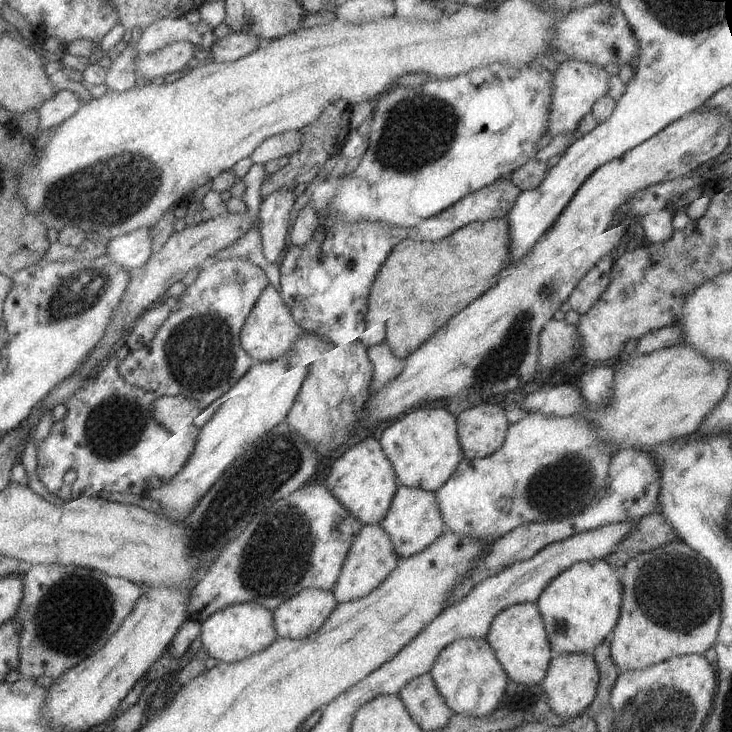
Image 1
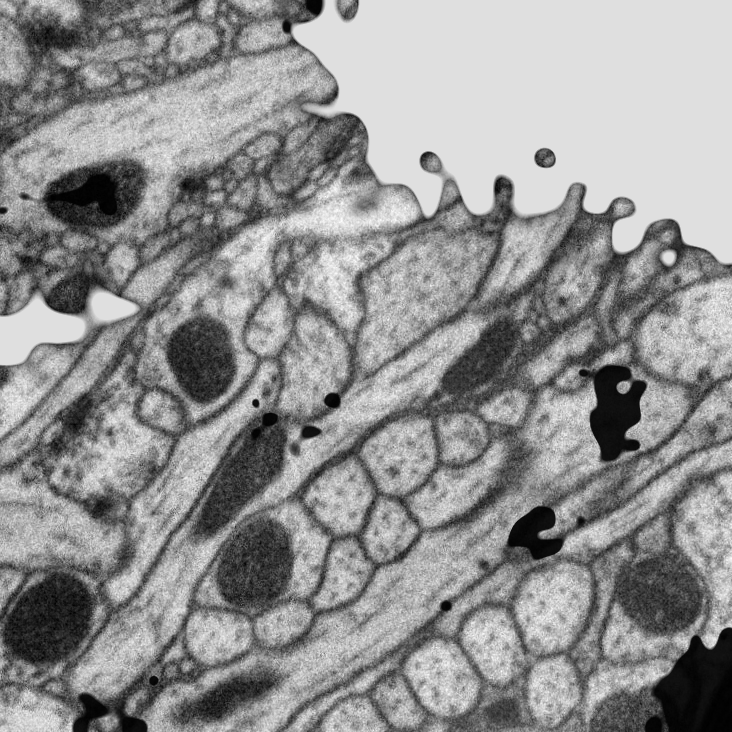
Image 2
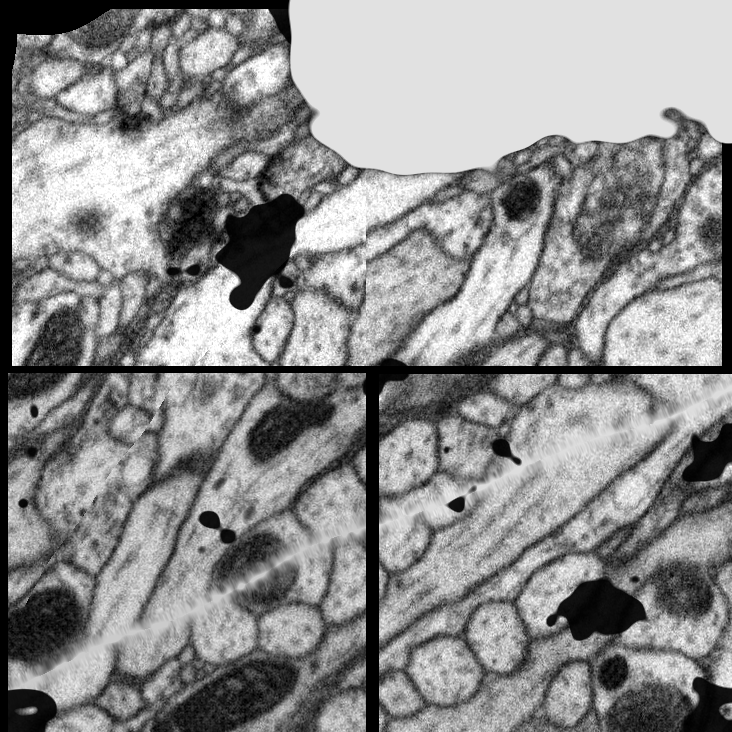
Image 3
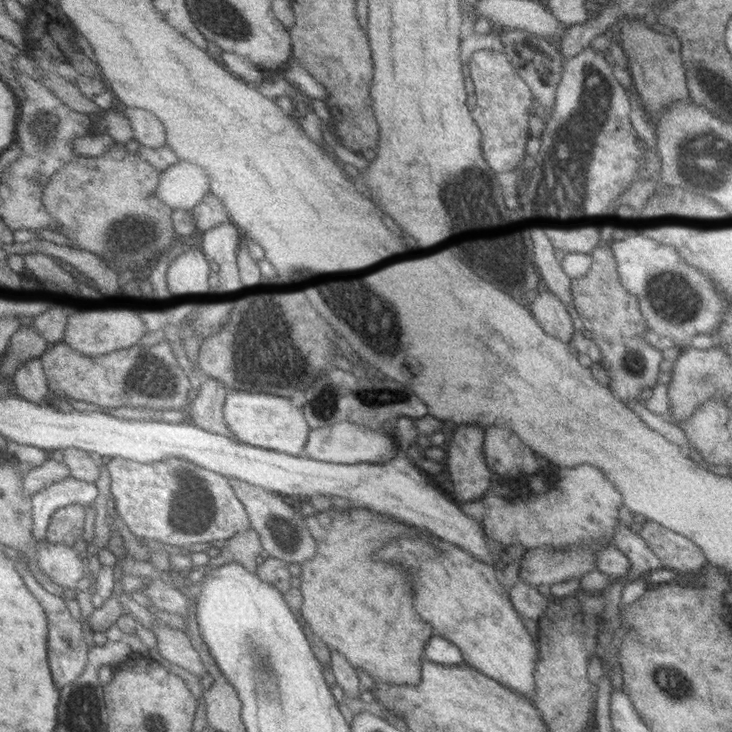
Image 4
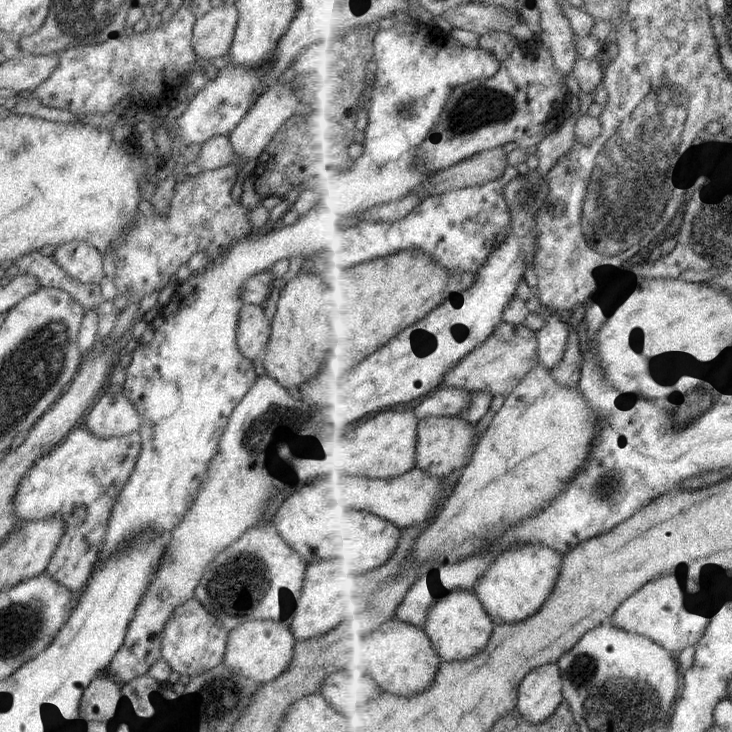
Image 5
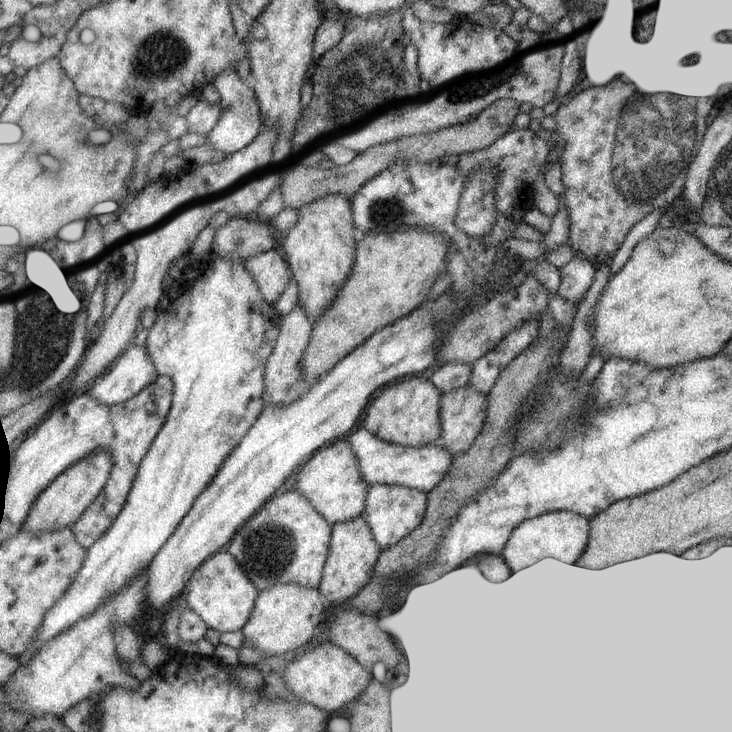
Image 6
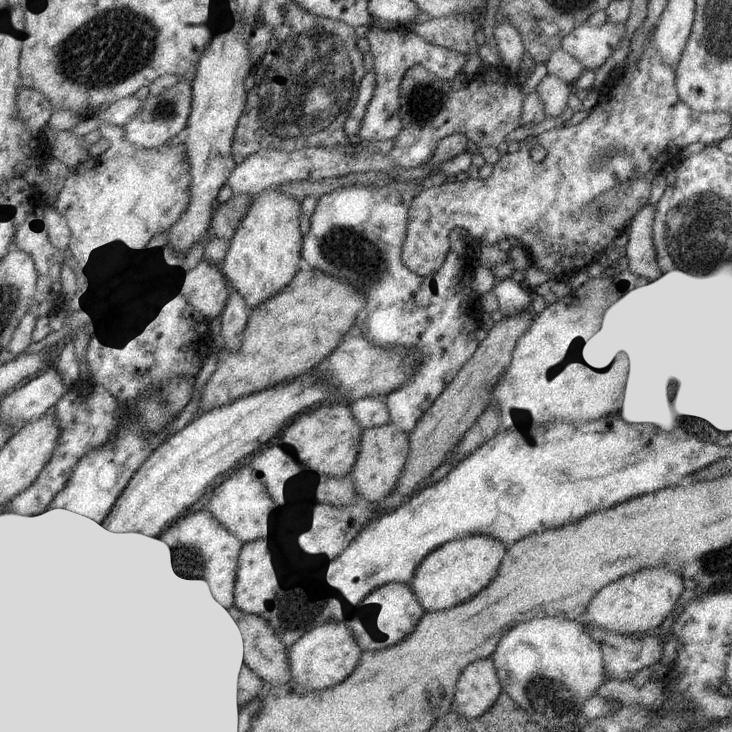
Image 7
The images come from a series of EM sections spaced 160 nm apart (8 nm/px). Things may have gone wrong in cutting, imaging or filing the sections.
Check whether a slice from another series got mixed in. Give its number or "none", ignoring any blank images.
4

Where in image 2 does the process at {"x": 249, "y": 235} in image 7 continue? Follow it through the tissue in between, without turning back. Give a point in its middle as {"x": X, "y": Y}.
{"x": 317, "y": 364}

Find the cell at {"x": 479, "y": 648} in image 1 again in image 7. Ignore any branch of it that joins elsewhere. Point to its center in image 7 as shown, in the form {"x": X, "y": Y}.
{"x": 326, "y": 654}

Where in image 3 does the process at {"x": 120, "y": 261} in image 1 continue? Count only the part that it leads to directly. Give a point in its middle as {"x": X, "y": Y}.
{"x": 111, "y": 299}

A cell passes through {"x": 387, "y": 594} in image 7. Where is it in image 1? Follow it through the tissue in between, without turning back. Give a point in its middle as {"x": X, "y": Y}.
{"x": 517, "y": 637}

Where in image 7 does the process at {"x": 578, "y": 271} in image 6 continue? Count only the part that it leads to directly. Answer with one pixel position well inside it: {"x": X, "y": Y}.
{"x": 512, "y": 296}

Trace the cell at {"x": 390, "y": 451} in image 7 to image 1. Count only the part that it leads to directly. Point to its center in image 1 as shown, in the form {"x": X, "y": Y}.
{"x": 480, "y": 431}

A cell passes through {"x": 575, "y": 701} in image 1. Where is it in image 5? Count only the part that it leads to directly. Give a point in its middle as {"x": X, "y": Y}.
{"x": 540, "y": 693}

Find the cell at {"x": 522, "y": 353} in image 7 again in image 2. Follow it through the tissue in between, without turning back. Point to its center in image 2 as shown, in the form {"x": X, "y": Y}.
{"x": 714, "y": 329}

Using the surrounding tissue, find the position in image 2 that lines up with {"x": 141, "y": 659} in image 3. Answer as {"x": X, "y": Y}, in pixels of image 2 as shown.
{"x": 123, "y": 662}

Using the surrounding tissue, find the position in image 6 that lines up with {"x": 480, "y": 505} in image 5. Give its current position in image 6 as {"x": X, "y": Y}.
{"x": 515, "y": 471}

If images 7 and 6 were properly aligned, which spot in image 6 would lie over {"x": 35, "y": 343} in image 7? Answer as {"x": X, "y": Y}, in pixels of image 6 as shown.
{"x": 98, "y": 338}

